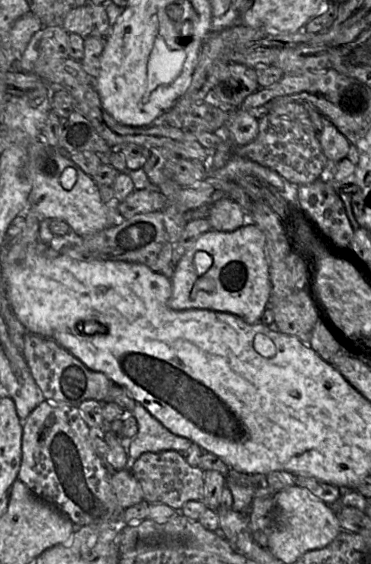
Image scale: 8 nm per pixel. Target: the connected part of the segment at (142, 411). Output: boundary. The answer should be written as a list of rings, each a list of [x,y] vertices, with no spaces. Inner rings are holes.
[[[136,403],[134,409],[130,413],[132,414],[138,426],[138,432],[136,436],[127,444],[127,456],[129,459],[129,469],[130,463],[133,463],[139,458],[139,456],[146,452],[162,452],[162,451],[177,451],[184,452],[191,445],[192,441],[173,434],[166,427],[164,427],[156,418],[154,418],[140,403]]]

